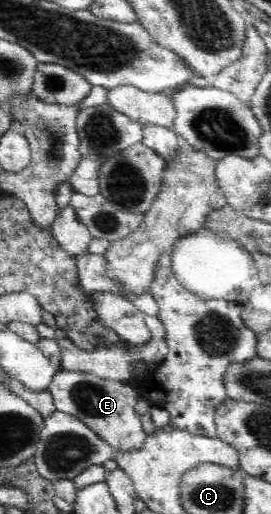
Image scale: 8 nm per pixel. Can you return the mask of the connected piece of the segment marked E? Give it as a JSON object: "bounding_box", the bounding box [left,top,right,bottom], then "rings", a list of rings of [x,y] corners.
{"bounding_box":[48,370,147,451],"rings":[[[61,370],[55,374],[48,390],[55,398],[57,411],[72,415],[89,426],[111,449],[115,451],[141,451],[145,445],[147,433],[140,423],[135,405],[141,397],[127,381],[101,379],[95,375]]]}

